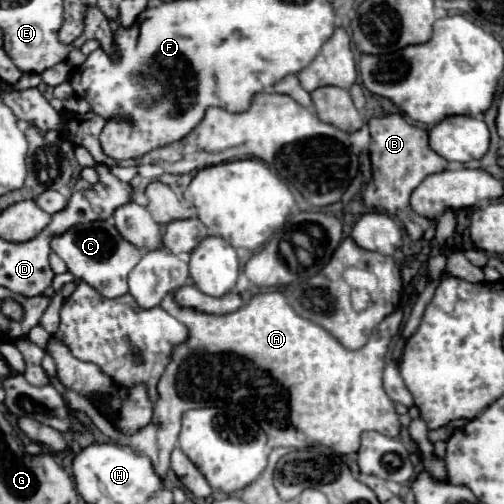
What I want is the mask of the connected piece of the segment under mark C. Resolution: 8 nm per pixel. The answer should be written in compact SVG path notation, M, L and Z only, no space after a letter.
M114 220L78 226L52 240L52 250L66 262L68 270L82 282L90 284L104 298L118 298L128 294L128 274L140 262L142 250L126 242L114 226Z

